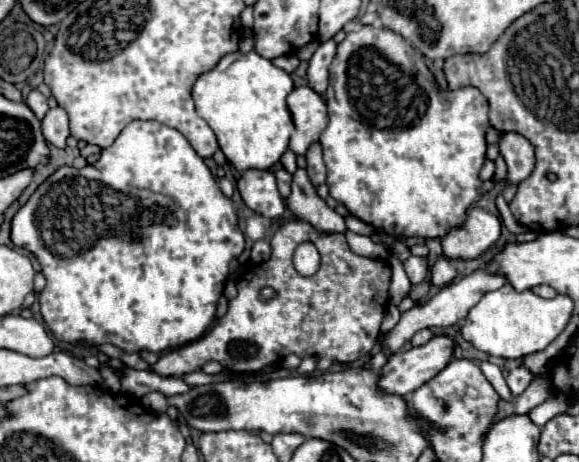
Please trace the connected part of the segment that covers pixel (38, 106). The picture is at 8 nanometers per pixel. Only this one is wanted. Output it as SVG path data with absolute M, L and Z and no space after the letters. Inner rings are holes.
M32 90L32 92L28 94L26 104L32 108L32 112L36 114L38 120L42 120L42 118L46 116L46 112L48 112L48 100L46 100L46 96L42 96L38 90Z

